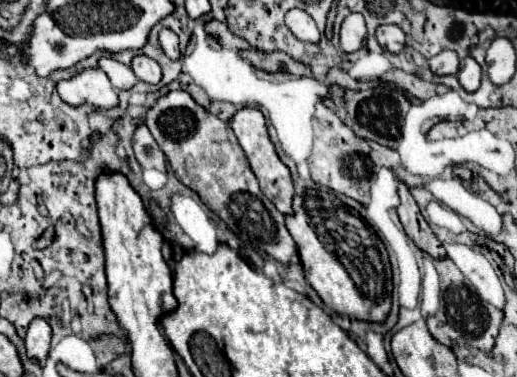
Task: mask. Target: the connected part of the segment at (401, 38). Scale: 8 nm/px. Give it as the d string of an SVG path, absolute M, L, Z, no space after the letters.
M379 25L375 35L379 45L391 53L397 53L401 51L401 47L405 47L405 33L397 25Z

